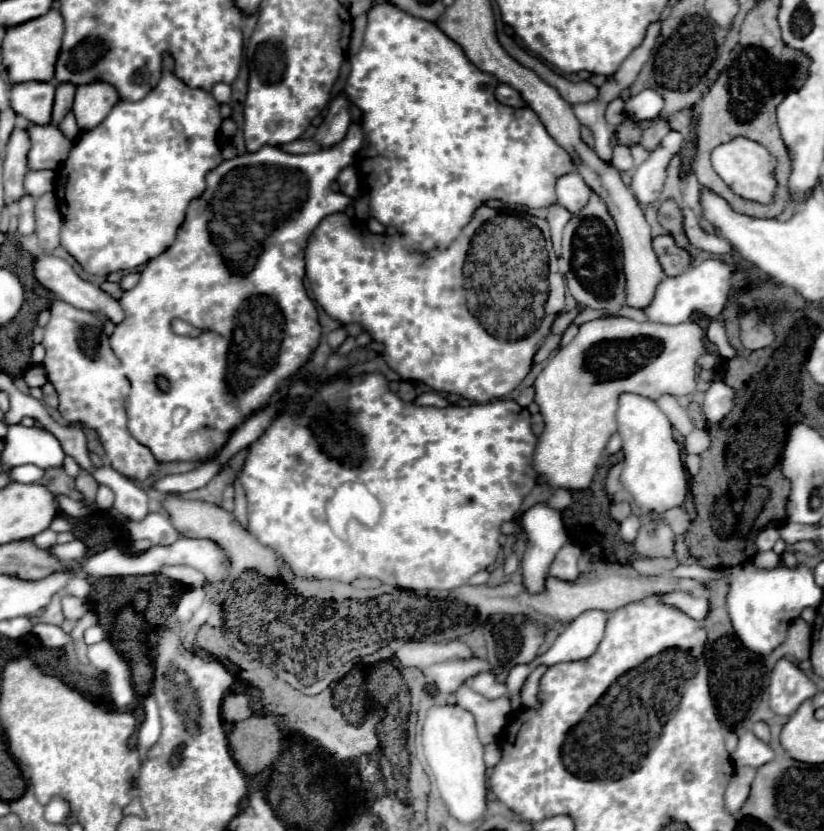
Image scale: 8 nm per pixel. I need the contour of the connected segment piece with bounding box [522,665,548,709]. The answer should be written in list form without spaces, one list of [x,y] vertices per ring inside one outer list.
[[[538,665],[526,679],[524,687],[522,687],[522,709],[538,709],[538,705],[542,703],[538,697],[538,689],[540,689],[540,679],[546,673],[546,665]]]

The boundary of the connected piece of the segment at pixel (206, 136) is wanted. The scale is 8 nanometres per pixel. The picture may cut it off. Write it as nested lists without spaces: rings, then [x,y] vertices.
[[[166,55],[164,61],[162,61],[162,79],[160,79],[160,83],[140,101],[122,101],[120,99],[100,125],[96,125],[90,131],[84,131],[78,137],[78,141],[70,149],[68,159],[56,169],[56,189],[54,191],[56,191],[58,207],[60,207],[60,213],[62,213],[60,245],[80,263],[80,267],[86,273],[92,273],[92,275],[108,275],[112,271],[130,271],[130,269],[136,269],[138,265],[148,263],[150,259],[158,257],[160,253],[164,253],[174,243],[174,237],[176,237],[180,225],[184,223],[188,203],[204,193],[204,189],[206,189],[204,177],[206,177],[206,173],[222,163],[220,139],[218,139],[220,125],[222,125],[220,103],[212,97],[210,91],[190,89],[184,81],[178,81],[178,77],[174,77],[174,59],[170,55]]]

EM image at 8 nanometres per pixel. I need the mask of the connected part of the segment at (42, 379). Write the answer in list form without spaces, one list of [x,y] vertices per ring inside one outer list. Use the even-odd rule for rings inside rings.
[[[40,365],[30,367],[24,373],[23,378],[29,387],[42,387],[46,383],[46,373],[44,373],[44,369]]]

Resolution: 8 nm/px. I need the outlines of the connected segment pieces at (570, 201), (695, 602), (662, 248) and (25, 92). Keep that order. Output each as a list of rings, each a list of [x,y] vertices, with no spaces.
[[[566,173],[556,181],[556,195],[558,195],[558,205],[566,207],[570,213],[578,213],[590,199],[592,189],[582,181],[582,177],[574,173]]]
[[[668,593],[668,595],[656,595],[656,599],[670,603],[682,611],[686,611],[696,621],[704,621],[706,613],[710,611],[710,599],[708,595],[686,595],[686,593]]]
[[[670,233],[654,237],[652,239],[652,247],[654,247],[656,255],[658,255],[658,261],[660,261],[662,269],[664,269],[664,273],[670,275],[670,277],[682,273],[692,263],[690,253],[686,249],[678,247],[676,241],[674,241],[674,237]]]
[[[28,81],[12,85],[10,103],[14,113],[36,125],[50,125],[50,113],[54,105],[54,83]]]

